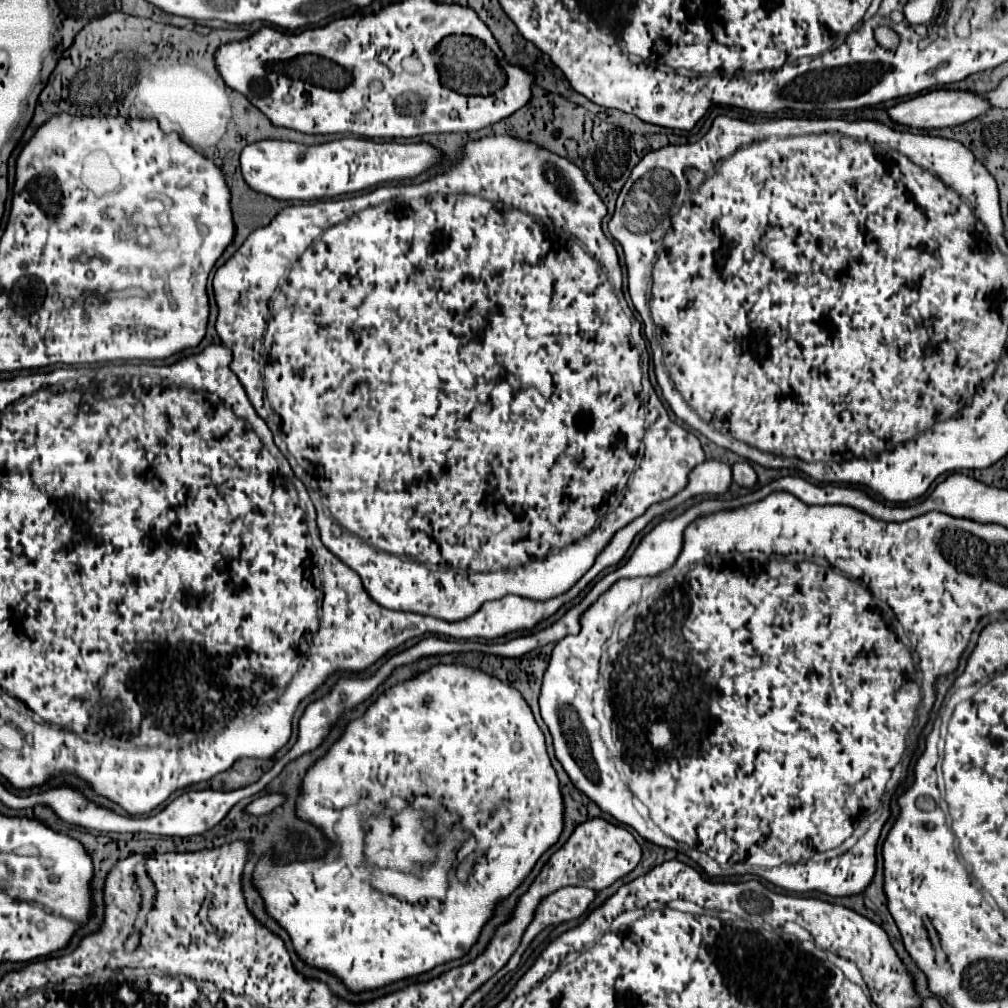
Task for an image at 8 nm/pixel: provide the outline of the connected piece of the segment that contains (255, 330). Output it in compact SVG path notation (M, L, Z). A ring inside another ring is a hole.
M489 136L489 138L473 140L473 142L469 142L465 146L465 152L467 154L465 154L463 162L455 164L455 168L451 168L445 174L429 178L423 184L415 184L415 186L403 186L403 184L401 186L379 186L373 192L365 192L365 194L359 194L359 196L353 196L353 198L317 200L313 204L287 206L271 220L269 226L257 228L253 234L249 234L249 238L243 242L243 246L217 270L217 274L213 278L215 302L217 302L217 308L219 308L215 328L217 328L217 334L223 340L223 344L233 352L231 370L235 372L239 382L243 384L249 400L253 402L253 407L257 410L257 414L267 422L269 430L273 432L275 445L288 460L295 476L301 481L311 480L311 488L321 500L321 502L313 502L313 504L315 504L315 510L317 510L317 526L319 526L323 544L341 562L345 562L351 570L355 570L359 574L367 594L377 604L381 604L385 608L391 608L391 610L425 614L425 616L433 616L433 618L447 620L447 622L465 620L465 618L473 616L483 606L483 602L497 600L497 598L503 598L507 594L515 594L515 596L523 596L523 598L531 598L531 600L551 600L551 598L557 598L559 594L565 594L595 564L597 554L603 552L603 548L615 536L617 530L621 530L623 526L633 522L649 506L659 504L659 502L663 502L667 498L673 498L675 494L685 490L685 486L689 482L689 472L695 466L699 466L699 464L703 464L707 460L697 436L691 430L685 430L683 426L671 422L667 410L663 408L661 400L657 398L657 394L653 390L648 373L650 353L646 341L642 340L644 339L641 331L642 326L635 318L633 310L623 300L623 290L621 290L623 278L621 278L621 266L617 262L617 252L615 252L615 246L609 242L609 238L601 230L601 220L607 214L607 208L601 202L601 198L597 196L595 188L583 176L583 172L577 166L573 166L573 162L569 162L569 160L565 160L565 158L561 158L561 156L549 152L549 150L541 150L535 144L521 142L521 140L509 138L509 136ZM569 412L575 412L577 414L575 418L579 418L581 424L585 424L585 426L589 426L589 430L591 428L593 430L591 432L589 430L567 430L567 426L571 426L571 418L567 418ZM569 434L579 434L579 438L575 438L575 444L573 444L577 460L569 460L569 442L571 442Z

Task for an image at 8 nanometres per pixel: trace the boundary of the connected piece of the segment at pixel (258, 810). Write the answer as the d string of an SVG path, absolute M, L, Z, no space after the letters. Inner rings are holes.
M265 794L257 800L253 800L249 806L247 806L247 812L249 814L255 814L255 816L261 816L261 814L269 814L271 810L283 806L285 802L285 794Z

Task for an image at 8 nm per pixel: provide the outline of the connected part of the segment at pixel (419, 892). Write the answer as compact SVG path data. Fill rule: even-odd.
M441 664L441 666L433 666L433 668L429 668L429 670L427 670L427 672L421 672L421 674L419 674L419 676L417 676L417 678L413 678L413 680L409 680L409 682L403 682L403 684L399 684L399 686L393 686L393 688L391 688L391 690L387 690L387 692L385 692L385 694L383 694L383 696L379 696L379 698L377 698L377 700L375 700L375 702L373 702L373 704L371 704L371 706L369 706L369 710L367 710L367 714L365 714L365 716L363 716L363 718L357 718L357 720L353 720L353 722L351 722L351 724L349 724L349 726L347 726L347 728L345 728L345 732L343 732L343 736L341 736L341 738L339 738L339 740L337 740L337 742L335 742L335 744L333 744L333 746L331 746L331 748L329 748L329 752L327 752L327 754L325 754L325 756L323 756L323 758L319 758L319 760L317 760L317 762L315 762L315 764L313 764L313 766L311 766L311 770L309 770L309 774L307 774L307 776L305 776L305 780L303 780L303 788L301 788L301 790L303 790L303 802L301 802L301 804L299 804L299 806L297 806L297 814L299 814L299 816L301 816L301 818L303 818L303 820L309 820L309 822L313 822L313 824L319 824L319 826L321 826L321 828L323 828L323 832L325 832L325 834L327 834L327 838L331 838L331 842L333 842L333 846L332 846L332 847L331 847L331 848L329 848L329 850L328 850L328 851L327 851L327 852L326 852L326 854L325 854L325 857L323 857L323 858L321 858L321 859L319 859L319 860L313 860L313 861L312 861L312 862L310 862L310 861L305 861L305 862L298 862L298 861L296 861L296 862L294 862L294 863L289 863L289 866L283 866L283 868L275 868L275 866L271 866L271 862L269 862L269 860L267 860L267 858L263 858L263 860L261 860L261 862L259 862L259 864L257 864L257 868L255 868L255 874L253 874L253 880L255 880L255 886L257 886L257 888L259 888L259 892L261 892L261 896L263 896L263 900L265 900L265 908L267 908L267 912L269 912L269 914L271 914L271 916L273 916L273 918L275 918L275 920L277 920L277 922L279 922L279 924L281 924L281 926L283 926L283 928L285 928L285 930L287 930L287 934L289 934L289 936L291 936L291 942L293 942L293 946L295 946L295 950L297 950L297 954L299 954L299 956L301 956L301 958L303 958L303 960L305 960L305 962L307 962L307 964L311 964L311 966L317 966L317 968L323 968L323 970L329 970L329 972L333 972L333 974L335 974L335 976L339 976L339 978L341 978L341 980L343 980L343 982L345 982L345 986L347 986L347 988L349 988L349 990L353 990L353 992L361 992L361 990L373 990L373 988L381 988L381 986L385 986L385 984L391 984L391 982L397 982L397 980L401 980L401 978L409 978L409 976L417 976L417 974L421 974L421 972L427 972L427 970L431 970L431 968L435 968L435 966L437 966L437 964L443 964L443 962L447 962L447 960L455 960L455 958L461 958L461 956L463 956L463 954L465 954L465 952L467 952L467 950L469 950L469 948L471 948L471 946L473 946L473 942L475 942L475 940L477 940L477 936L479 936L479 932L481 932L481 928L483 928L483 924L485 924L485 922L487 922L487 920L489 920L489 916L491 916L491 914L493 914L493 908L495 908L495 904L497 904L497 902L499 902L499 900L501 900L501 898L507 898L507 896L509 896L509 894L511 894L511 892L513 892L513 890L515 890L515 888L517 888L517 886L519 886L519 884L521 884L521 882L523 882L523 878L525 878L525 876L527 876L527 874L529 874L529 872L531 872L531 868L533 868L533 866L535 866L535 862L537 862L537 860L539 860L539 856L541 856L541 854L543 854L543 853L544 853L544 852L545 852L545 851L546 851L546 850L547 850L547 849L549 849L549 848L550 848L550 847L551 847L551 846L553 846L553 845L554 845L554 844L555 844L555 843L556 843L556 842L557 842L557 841L558 841L558 839L559 839L559 837L560 837L560 834L561 834L561 833L562 833L562 831L563 831L563 826L564 826L564 819L563 819L563 814L564 814L564 804L563 804L563 798L561 798L561 792L559 792L559 780L557 780L557 774L555 774L555 770L553 770L553 766L552 766L552 764L551 764L551 760L550 760L550 758L549 758L549 756L547 756L547 750L545 750L545 738L543 738L543 732L541 732L541 730L539 730L539 726L537 726L537 722L535 722L535 718L533 718L533 714L531 714L531 708L529 708L529 706L527 706L527 702L525 702L525 700L523 700L523 698L521 698L521 694L519 694L519 692L517 692L517 690L515 690L515 688L511 688L511 686L507 686L507 684L503 684L503 682L501 682L501 680L497 680L497 678L493 678L493 676L489 676L489 674L485 674L485 672L479 672L479 670L473 670L473 668L465 668L465 666L453 666L453 664L449 664L449 666L445 666L445 664ZM419 794L427 794L427 796L425 796L425 795L422 795L422 798L423 798L423 799L424 799L424 809L425 809L425 810L427 810L427 811L429 811L429 813L430 813L430 815L431 815L431 816L433 816L433 817L434 817L434 818L435 818L435 819L436 819L436 821L437 821L437 826L439 826L439 827L437 827L437 829L436 829L436 832L437 832L437 835L438 835L438 844L437 844L437 846L435 846L435 850L436 850L436 852L437 852L437 854L438 854L438 858L437 858L437 859L436 859L436 860L435 860L435 862L431 862L431 860L433 860L433 858L435 858L435 852L433 852L433 848L431 848L431 846L433 846L433 844L435 844L435 838L433 838L433 828L435 828L435 822L433 822L433 820L431 820L431 818L427 818L427 816L425 816L425 814L423 814L423 812L417 812L417 810L413 810L413 808L411 808L411 806L407 806L407 808L405 808L405 810L403 810L403 812L401 812L401 814L399 814L399 816L397 816L397 818L395 818L395 822L391 822L391 820L389 820L389 814L391 814L391 810L389 810L389 808L385 808L385 810L383 810L383 812L385 812L385 814L383 814L383 816L377 816L377 818L373 818L373 820L371 820L371 822L369 822L369 834L367 834L367 858L369 858L369 862L375 862L375 864L379 864L379 866L389 866L389 868L395 868L395 870L390 870L390 869L381 869L381 870L379 870L379 869L378 869L378 868L376 868L376 867L372 867L372 870L371 870L371 872L370 872L370 873L369 873L369 870L368 870L368 869L366 869L366 867L365 867L365 866L364 866L364 863L363 863L363 862L364 862L364 860L365 860L365 858L364 858L364 857L363 857L363 846L365 846L365 842L361 842L361 817L369 817L369 809L365 809L365 808L371 808L371 807L373 807L373 806L383 806L383 802L389 802L389 800L390 800L390 802L389 802L389 803L388 803L388 804L389 804L389 806L390 806L390 807L391 807L391 808L392 808L392 809L394 809L394 810L395 810L395 811L401 811L401 810L402 810L402 809L403 809L403 808L404 808L404 807L405 807L405 805L406 805L406 804L405 804L405 803L406 803L406 802L405 802L405 801L404 801L404 800L407 800L407 802L411 802L411 800L413 800L413 798L415 798L415 796L419 796ZM455 823L457 823L457 826L459 826L459 828L461 828L461 829L459 829L459 828L458 828L458 829L452 829L452 830L450 830L450 831L449 831L449 830L448 830L448 829L447 829L447 828L446 828L446 827L444 827L444 826L449 826L449 824L450 824L450 825L451 825L451 826L453 826L453 825L454 825L454 824L455 824ZM471 852L475 852L475 854L477 854L477 860L475 860L475 866L473 866L473 872L471 872L471 876L469 876L469 880L467 880L467 882L459 882L459 880L457 880L457 876L455 876L455 868L453 868L453 865L454 865L454 857L456 857L456 853L457 853L457 858L455 858L455 864L457 864L457 862L461 862L461 860L465 860L465 858L467 858L467 856L469 856L469 854L471 854ZM326 857L327 857L327 858L337 858L337 860L338 860L338 861L332 861L332 863L326 863ZM357 876L367 876L367 877L368 877L368 882L365 882L365 880L361 880L361 878L357 878Z

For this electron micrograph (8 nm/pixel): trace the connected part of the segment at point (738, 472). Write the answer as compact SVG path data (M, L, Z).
M742 461L733 466L733 480L743 488L753 488L757 484L757 474L749 462Z

